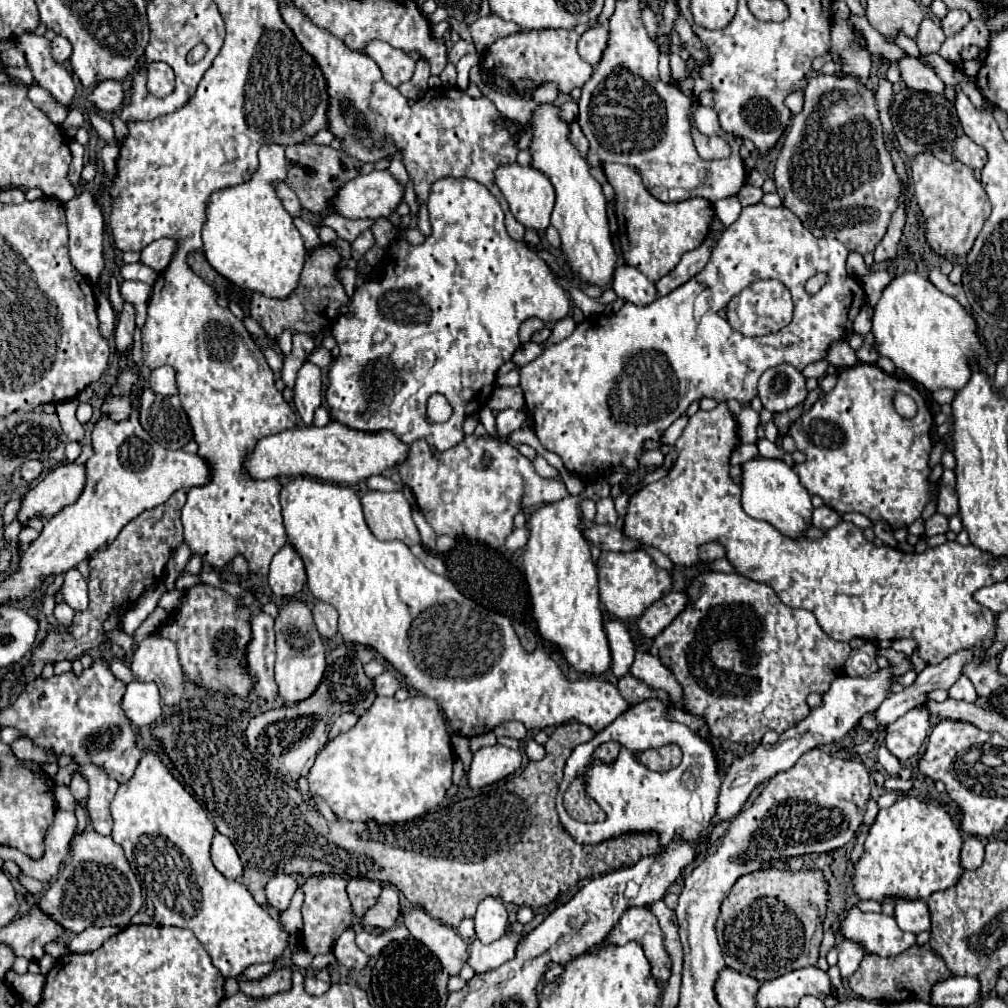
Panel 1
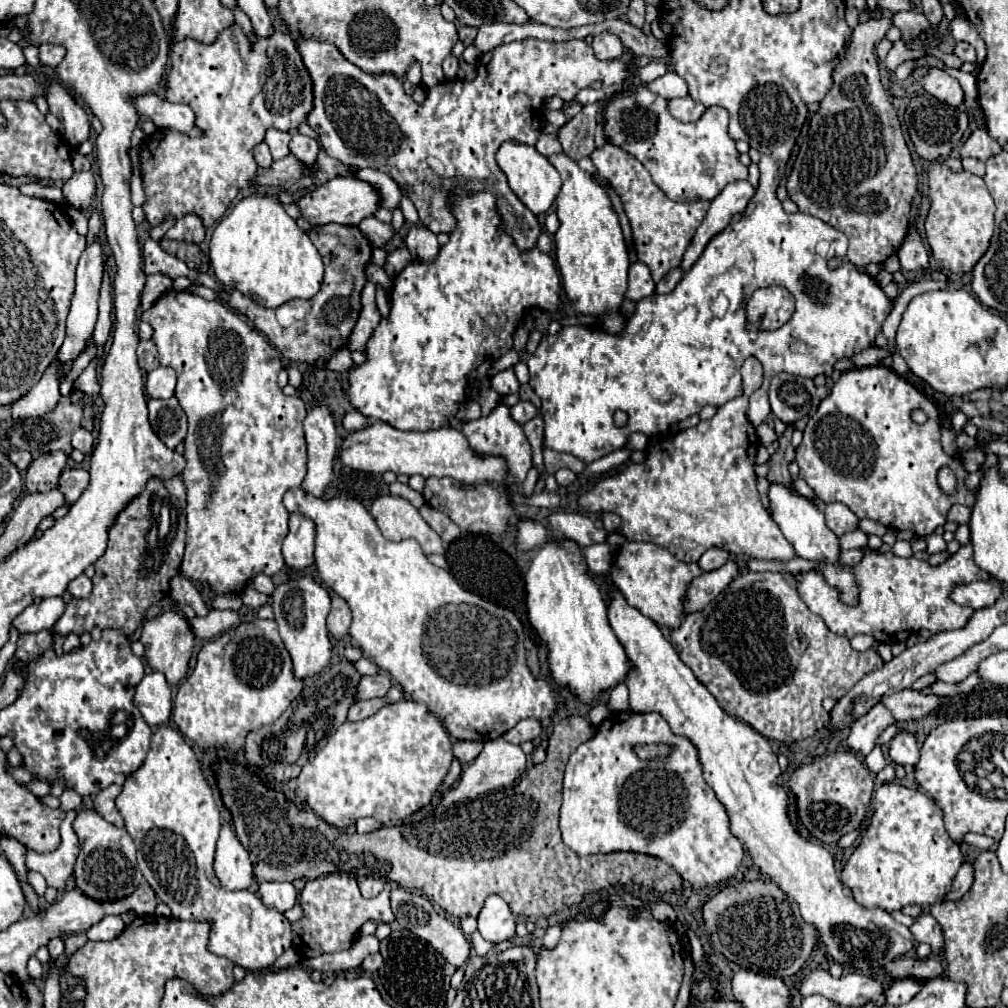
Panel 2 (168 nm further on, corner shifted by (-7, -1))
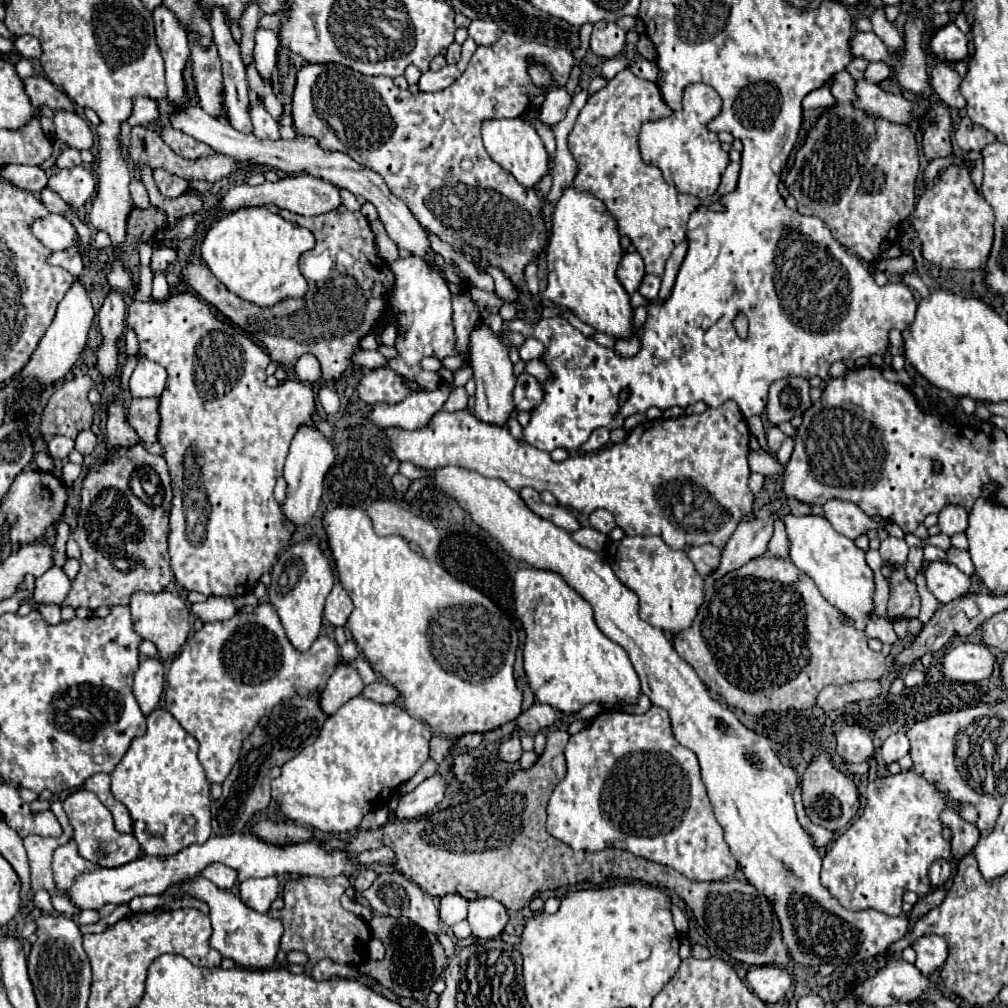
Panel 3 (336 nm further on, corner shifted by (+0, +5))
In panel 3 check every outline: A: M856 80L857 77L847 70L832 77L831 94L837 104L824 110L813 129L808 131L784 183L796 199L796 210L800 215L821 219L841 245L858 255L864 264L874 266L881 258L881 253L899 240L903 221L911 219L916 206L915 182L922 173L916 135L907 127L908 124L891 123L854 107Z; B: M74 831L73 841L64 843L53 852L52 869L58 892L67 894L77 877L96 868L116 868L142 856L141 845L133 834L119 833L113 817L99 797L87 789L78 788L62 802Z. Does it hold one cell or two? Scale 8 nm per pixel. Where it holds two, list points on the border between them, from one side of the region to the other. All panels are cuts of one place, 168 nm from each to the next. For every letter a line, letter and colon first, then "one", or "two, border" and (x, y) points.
A: one
B: two, border (73, 841), (77, 845), (77, 851), (98, 866)

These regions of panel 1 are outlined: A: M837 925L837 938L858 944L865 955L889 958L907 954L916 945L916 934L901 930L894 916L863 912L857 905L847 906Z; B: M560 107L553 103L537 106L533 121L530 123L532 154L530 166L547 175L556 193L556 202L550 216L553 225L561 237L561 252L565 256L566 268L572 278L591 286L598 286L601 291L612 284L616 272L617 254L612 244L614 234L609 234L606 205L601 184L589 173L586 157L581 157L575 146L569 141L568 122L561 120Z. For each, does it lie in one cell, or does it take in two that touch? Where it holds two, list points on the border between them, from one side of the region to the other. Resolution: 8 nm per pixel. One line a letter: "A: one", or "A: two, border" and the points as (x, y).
A: one
B: one

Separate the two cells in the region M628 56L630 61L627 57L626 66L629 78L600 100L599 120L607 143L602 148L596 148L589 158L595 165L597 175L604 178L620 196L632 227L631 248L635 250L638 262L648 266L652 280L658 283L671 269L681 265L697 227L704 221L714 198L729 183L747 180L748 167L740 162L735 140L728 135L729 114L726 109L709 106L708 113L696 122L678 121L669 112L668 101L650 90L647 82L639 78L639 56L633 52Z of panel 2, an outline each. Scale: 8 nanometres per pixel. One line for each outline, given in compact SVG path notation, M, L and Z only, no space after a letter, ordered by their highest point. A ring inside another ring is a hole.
M633 52L628 56L629 78L600 100L599 120L606 142L638 159L671 201L712 202L729 183L747 180L748 167L740 162L735 140L728 135L728 111L709 106L708 113L696 122L678 121L669 112L668 101L639 78L639 56Z
M608 142L602 148L596 148L589 158L595 165L597 175L604 178L620 196L623 209L632 227L631 248L635 250L638 262L648 266L652 280L658 283L671 269L681 265L681 260L689 244L692 243L697 227L700 227L704 221L711 202L671 201L652 181L649 171L638 159Z

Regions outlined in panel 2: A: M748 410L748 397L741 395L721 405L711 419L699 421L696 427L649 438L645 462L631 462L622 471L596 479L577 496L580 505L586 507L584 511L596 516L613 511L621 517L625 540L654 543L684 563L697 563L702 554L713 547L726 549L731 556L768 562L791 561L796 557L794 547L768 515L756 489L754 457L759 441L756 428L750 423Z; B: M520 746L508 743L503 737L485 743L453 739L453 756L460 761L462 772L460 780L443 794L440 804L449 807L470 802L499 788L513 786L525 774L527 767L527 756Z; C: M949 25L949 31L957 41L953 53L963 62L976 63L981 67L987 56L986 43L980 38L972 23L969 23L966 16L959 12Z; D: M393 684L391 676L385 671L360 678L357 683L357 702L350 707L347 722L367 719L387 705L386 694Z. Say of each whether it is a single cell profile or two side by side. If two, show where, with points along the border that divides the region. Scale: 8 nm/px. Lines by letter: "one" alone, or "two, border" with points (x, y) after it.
A: one
B: two, border (483, 743), (481, 750), (476, 756), (462, 767)
C: two, border (957, 42), (968, 42), (974, 48), (976, 54), (975, 62)
D: two, border (385, 698), (374, 697), (357, 700)

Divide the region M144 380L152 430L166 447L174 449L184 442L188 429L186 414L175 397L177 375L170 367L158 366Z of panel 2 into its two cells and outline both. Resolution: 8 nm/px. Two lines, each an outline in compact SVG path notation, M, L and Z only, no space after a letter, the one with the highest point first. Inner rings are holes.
M158 366L144 375L144 380L147 398L169 399L175 396L177 375L170 367Z
M175 396L169 399L147 398L147 406L152 430L166 447L174 449L179 443L184 442L188 420L178 398Z

